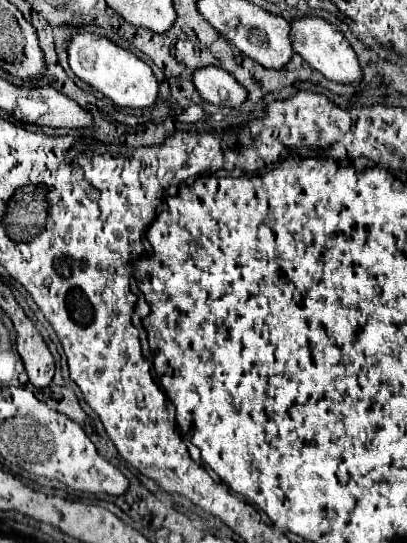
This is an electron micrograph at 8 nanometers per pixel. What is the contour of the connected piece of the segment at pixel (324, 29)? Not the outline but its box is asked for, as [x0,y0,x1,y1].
[292,18,364,84]

